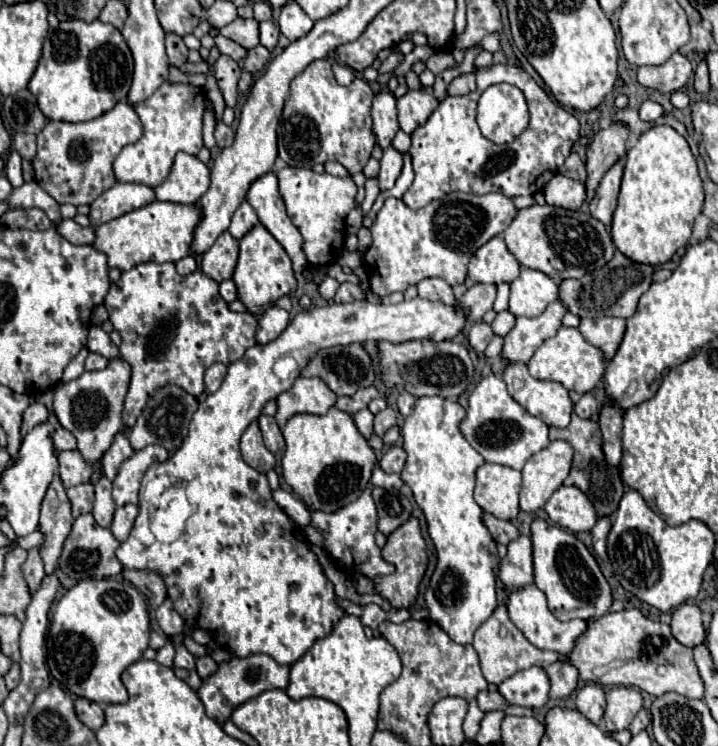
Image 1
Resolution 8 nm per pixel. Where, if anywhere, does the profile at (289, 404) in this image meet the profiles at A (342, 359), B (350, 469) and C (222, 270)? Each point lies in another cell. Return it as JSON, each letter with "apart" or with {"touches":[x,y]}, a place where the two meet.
{"A":{"touches":[323,382]},"B":{"touches":[307,413]},"C":"apart"}

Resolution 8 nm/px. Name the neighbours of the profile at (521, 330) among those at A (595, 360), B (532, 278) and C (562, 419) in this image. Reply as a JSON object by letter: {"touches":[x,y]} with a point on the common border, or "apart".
{"A":{"touches":[542,343]},"B":{"touches":[540,314]},"C":{"touches":[516,363]}}

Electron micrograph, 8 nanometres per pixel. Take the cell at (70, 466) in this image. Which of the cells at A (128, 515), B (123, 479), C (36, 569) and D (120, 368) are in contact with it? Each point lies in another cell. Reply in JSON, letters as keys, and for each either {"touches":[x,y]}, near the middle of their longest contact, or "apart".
{"A":"apart","B":"apart","C":"apart","D":{"touches":[88,463]}}

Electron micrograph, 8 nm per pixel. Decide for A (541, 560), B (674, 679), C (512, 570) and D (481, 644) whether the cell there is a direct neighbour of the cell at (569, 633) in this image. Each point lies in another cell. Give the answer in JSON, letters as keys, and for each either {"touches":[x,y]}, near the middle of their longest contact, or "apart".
{"A":{"touches":[546,599]},"B":{"touches":[576,640]},"C":{"touches":[522,588]},"D":{"touches":[526,637]}}

